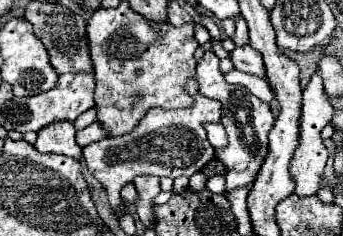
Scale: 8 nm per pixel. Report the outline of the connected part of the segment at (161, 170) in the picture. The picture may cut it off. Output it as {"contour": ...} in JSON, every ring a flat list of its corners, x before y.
{"contour":[[196,93,196,97,192,99,194,103,186,109,154,107,140,119,132,133,126,133,122,137,106,137,82,149,88,171,102,183,112,207,120,205,120,189,136,175,156,175,172,179,180,175,190,177,214,157,214,149,206,137,202,123,220,121,220,103,200,93]]}

